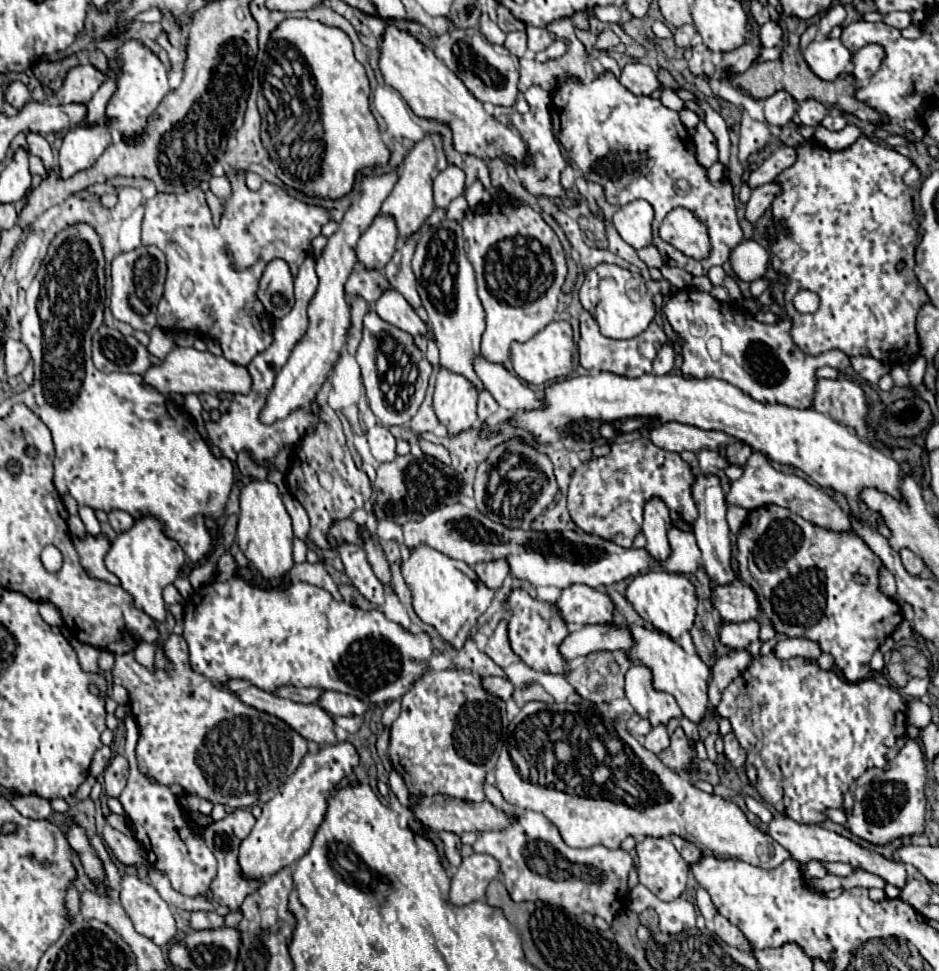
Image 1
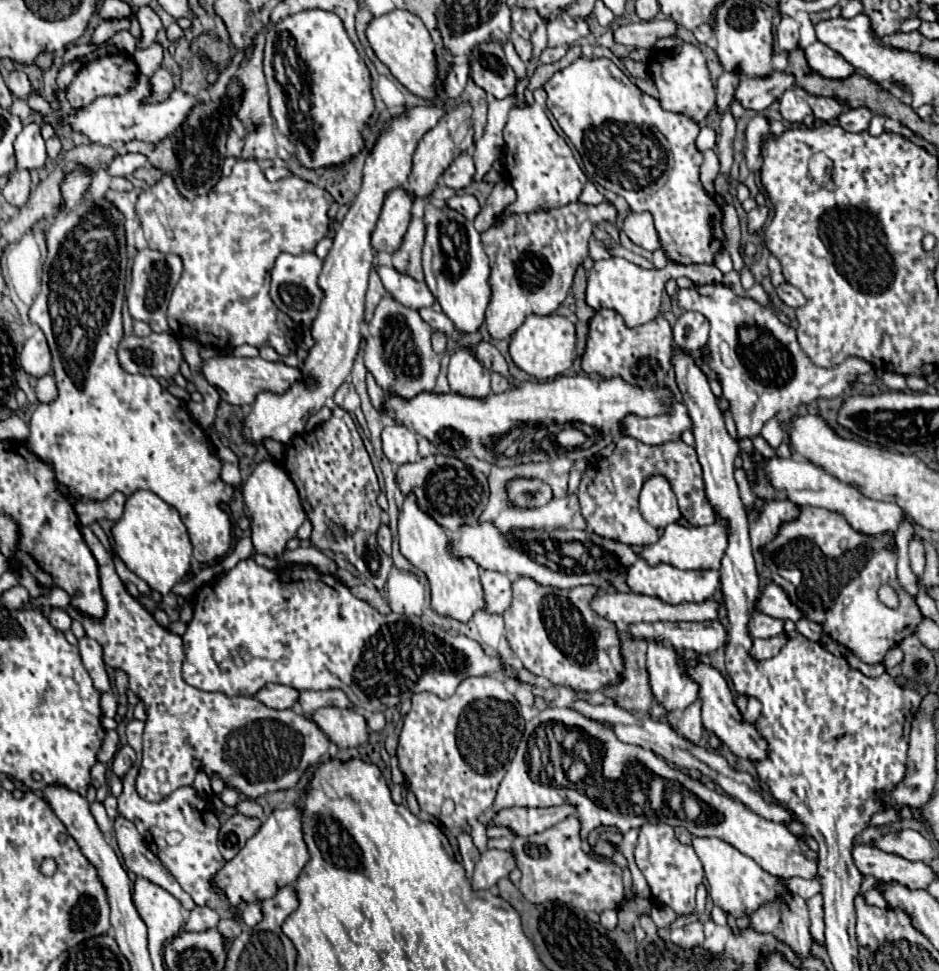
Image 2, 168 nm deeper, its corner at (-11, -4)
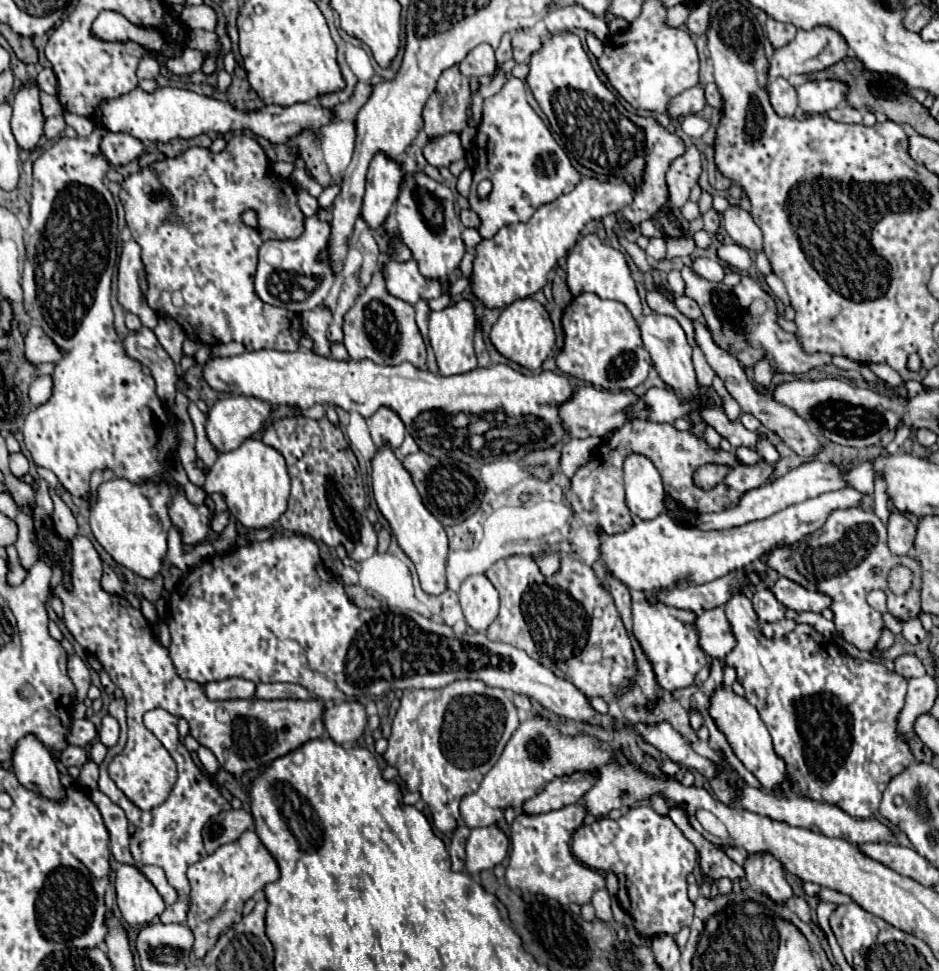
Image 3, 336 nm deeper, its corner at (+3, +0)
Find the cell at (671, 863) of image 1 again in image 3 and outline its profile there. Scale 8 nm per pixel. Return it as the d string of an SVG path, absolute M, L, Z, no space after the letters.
M640 805L632 807L626 815L622 815L618 821L612 819L602 819L600 823L590 825L590 841L584 841L584 857L578 857L584 865L592 869L602 869L602 871L614 871L618 875L620 891L618 891L618 901L626 913L632 915L636 921L636 931L642 937L654 937L660 933L670 933L676 935L682 927L688 927L694 917L694 905L686 895L686 877L688 873L694 871L698 857L694 845L672 825L670 817L660 817L650 805Z

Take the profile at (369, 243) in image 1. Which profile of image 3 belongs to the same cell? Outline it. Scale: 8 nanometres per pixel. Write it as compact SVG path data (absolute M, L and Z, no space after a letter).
M378 153L368 169L366 177L366 195L362 203L362 219L370 229L378 229L384 225L390 209L394 207L400 193L402 169L396 161L388 161L382 153Z

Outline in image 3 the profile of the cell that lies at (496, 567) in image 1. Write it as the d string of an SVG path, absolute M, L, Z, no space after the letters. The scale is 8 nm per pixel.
M470 575L458 591L460 605L468 625L476 631L486 631L498 613L498 593L486 575Z

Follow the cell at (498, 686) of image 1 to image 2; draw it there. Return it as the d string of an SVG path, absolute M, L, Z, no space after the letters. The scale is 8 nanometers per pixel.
M520 683L520 687L516 689L516 699L518 699L518 703L520 705L528 705L528 707L532 707L534 705L534 693L532 693L532 685L528 685L528 683Z

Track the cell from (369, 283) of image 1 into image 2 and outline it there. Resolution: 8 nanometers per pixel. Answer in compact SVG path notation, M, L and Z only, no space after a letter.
M378 267L378 275L380 275L386 291L396 301L400 301L402 305L406 305L410 309L432 307L436 303L436 297L430 293L426 283L416 281L410 275L398 273L394 267Z

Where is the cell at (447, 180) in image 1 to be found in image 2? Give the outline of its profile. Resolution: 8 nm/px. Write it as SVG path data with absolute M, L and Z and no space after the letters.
M470 153L458 155L452 165L442 173L442 183L446 183L452 189L464 189L470 185L474 175L474 161Z

